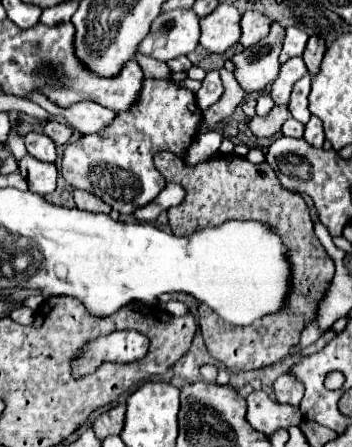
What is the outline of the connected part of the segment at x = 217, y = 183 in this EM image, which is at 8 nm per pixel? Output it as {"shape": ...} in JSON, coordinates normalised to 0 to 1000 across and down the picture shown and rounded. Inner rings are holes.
{"shape":[[[443,342],[438,374],[472,405],[511,409],[528,423],[528,445],[506,463],[477,468],[477,494],[494,526],[534,530],[563,512],[631,503],[653,490],[739,494],[761,503],[767,517],[790,521],[818,557],[835,638],[824,638],[813,682],[795,691],[795,700],[756,705],[705,732],[676,732],[636,723],[591,682],[563,678],[563,723],[591,790],[653,834],[739,826],[824,794],[824,785],[852,767],[852,745],[864,727],[886,718],[898,682],[949,615],[949,584],[926,570],[915,544],[892,526],[892,499],[864,445],[847,432],[813,427],[761,365],[716,369],[676,347],[631,347],[625,356],[534,374],[511,365],[494,342]]]}

